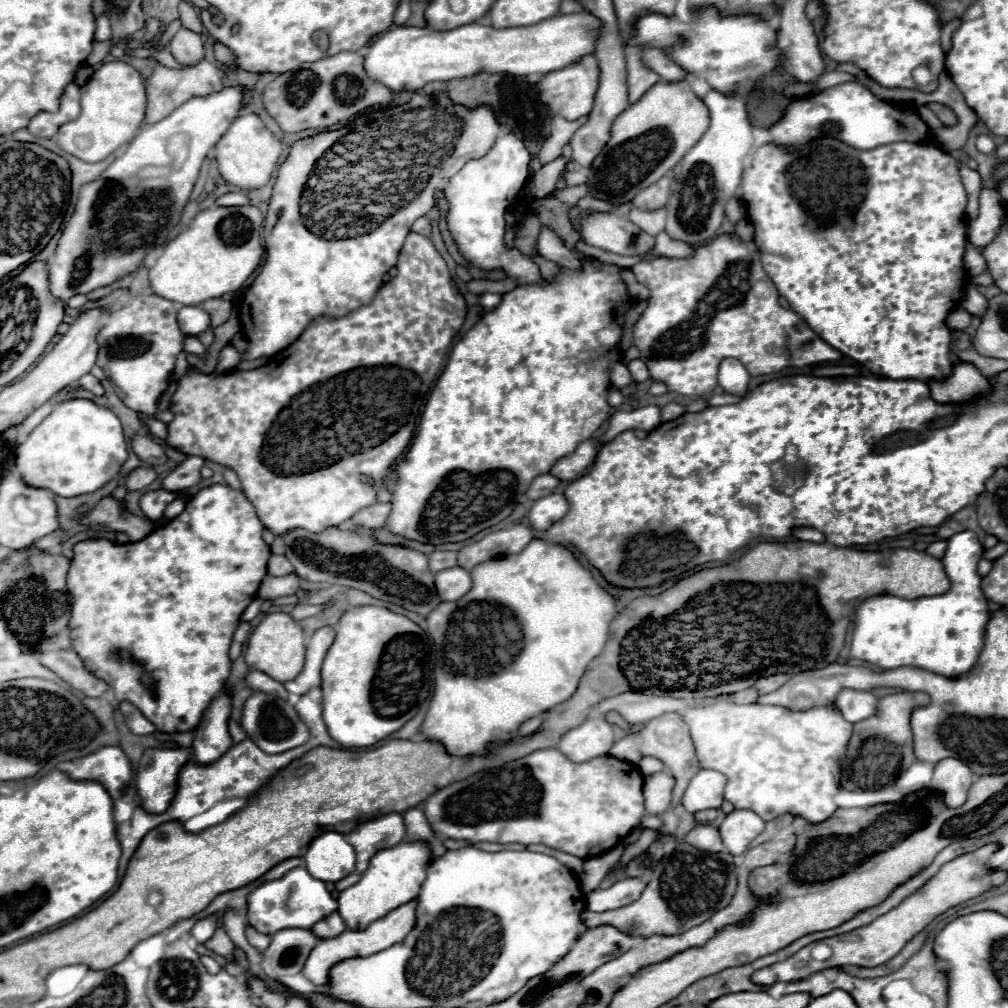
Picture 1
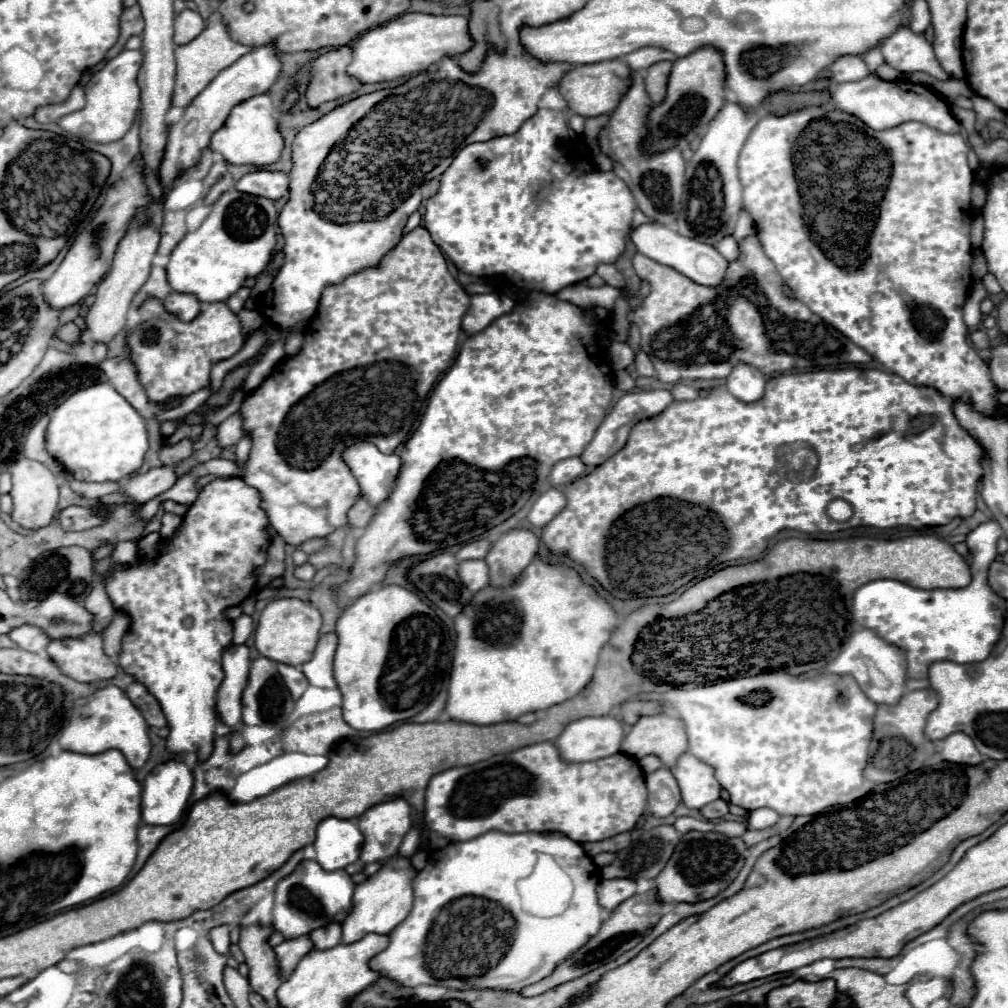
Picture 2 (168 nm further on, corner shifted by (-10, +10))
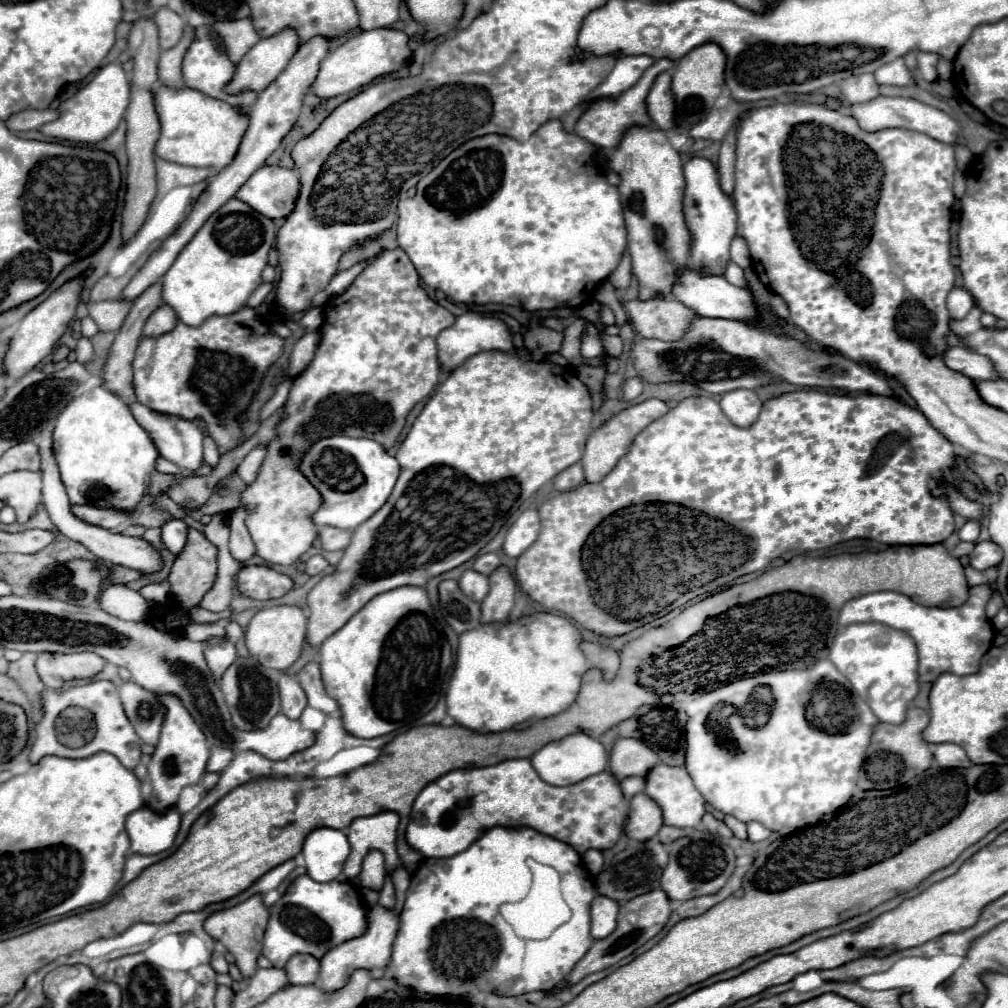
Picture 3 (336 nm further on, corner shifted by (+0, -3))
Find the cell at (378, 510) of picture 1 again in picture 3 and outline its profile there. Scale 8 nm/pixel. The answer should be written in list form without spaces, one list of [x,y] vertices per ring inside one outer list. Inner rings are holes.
[[[320,527],[318,539],[320,539],[324,551],[340,551],[340,549],[346,549],[346,545],[350,541],[350,533],[336,529],[336,527]]]

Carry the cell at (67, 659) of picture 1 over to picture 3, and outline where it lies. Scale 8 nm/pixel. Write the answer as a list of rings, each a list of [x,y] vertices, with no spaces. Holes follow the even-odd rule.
[[[40,653],[36,659],[36,671],[50,689],[60,689],[68,679],[94,677],[102,667],[104,659],[96,653]]]

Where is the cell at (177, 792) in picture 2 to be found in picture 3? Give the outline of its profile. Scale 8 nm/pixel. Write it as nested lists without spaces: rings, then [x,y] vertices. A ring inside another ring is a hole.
[[[144,807],[132,813],[126,821],[130,837],[130,851],[136,855],[156,855],[172,847],[180,827],[180,815],[176,809],[168,809],[164,817],[156,817],[152,809]]]

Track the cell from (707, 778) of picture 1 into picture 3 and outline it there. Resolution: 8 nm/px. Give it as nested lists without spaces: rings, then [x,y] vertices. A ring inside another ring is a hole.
[[[658,763],[656,767],[650,769],[650,773],[646,775],[646,789],[644,793],[654,799],[658,803],[658,807],[662,809],[662,817],[664,817],[664,825],[672,825],[672,827],[698,827],[702,821],[702,815],[706,813],[706,801],[700,795],[700,791],[694,787],[692,777],[688,775],[686,769],[682,767],[670,767],[664,763]]]

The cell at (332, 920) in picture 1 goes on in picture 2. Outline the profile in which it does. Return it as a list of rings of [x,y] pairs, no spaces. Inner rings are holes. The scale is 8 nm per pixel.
[[[330,922],[328,926],[316,928],[314,932],[310,932],[310,938],[314,940],[314,948],[332,948],[340,942],[342,938],[342,926],[338,922]]]

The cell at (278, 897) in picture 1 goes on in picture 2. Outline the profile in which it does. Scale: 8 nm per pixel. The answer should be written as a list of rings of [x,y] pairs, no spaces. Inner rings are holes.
[[[302,860],[290,876],[278,882],[274,894],[276,894],[276,900],[274,900],[274,910],[272,910],[272,928],[282,932],[284,938],[302,936],[350,912],[354,882],[344,870],[326,872],[320,868],[318,862]]]

